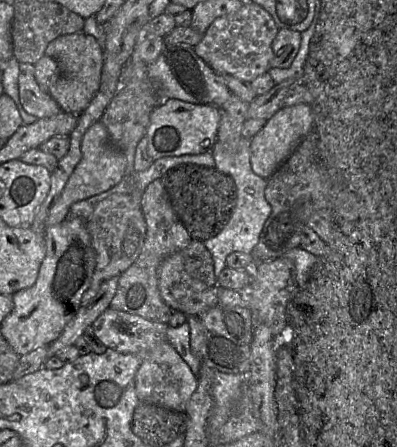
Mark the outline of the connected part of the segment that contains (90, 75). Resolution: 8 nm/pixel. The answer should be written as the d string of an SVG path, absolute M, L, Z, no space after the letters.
M84 32L59 36L47 46L45 55L54 58L61 70L59 79L50 86L49 94L62 111L78 115L90 104L101 85L104 53L98 40Z

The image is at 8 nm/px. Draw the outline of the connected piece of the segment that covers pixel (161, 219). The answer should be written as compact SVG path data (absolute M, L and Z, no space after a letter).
M155 179L142 192L141 208L146 223L146 238L135 262L118 277L118 286L110 308L141 316L147 320L168 323L173 310L164 302L158 286L158 269L169 255L183 250L192 238L172 201L167 179Z

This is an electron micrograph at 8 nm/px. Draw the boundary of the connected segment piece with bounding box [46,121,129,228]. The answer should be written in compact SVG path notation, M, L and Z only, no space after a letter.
M100 121L88 128L81 142L82 157L68 179L57 201L46 219L46 228L62 222L68 217L73 203L88 199L122 182L128 175L128 160L125 154L112 146L105 125Z

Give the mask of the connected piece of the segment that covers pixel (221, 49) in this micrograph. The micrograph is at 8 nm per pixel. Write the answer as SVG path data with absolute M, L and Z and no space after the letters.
M259 4L243 5L238 11L215 19L195 46L198 55L218 74L252 82L270 69L272 43L279 31L272 16Z

